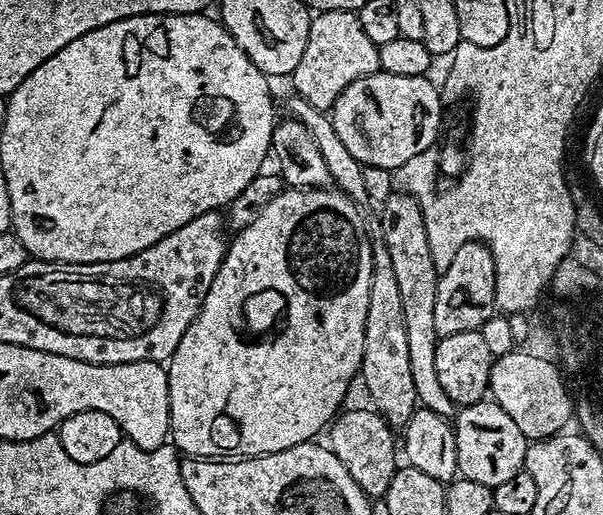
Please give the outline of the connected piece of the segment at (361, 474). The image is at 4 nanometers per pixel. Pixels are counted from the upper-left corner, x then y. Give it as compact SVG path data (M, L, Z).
M373 407L367 409L349 409L338 412L328 426L327 444L347 467L347 475L359 483L359 487L370 499L384 498L387 487L391 485L391 479L399 468L399 445L393 442L394 430Z

